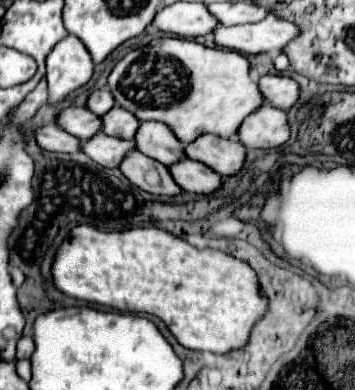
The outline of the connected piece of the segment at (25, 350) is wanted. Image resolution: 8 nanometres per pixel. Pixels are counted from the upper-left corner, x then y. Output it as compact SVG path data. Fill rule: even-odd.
M22 337L20 341L18 341L18 353L16 353L16 357L18 359L30 359L32 357L32 353L34 353L34 339L32 337Z

